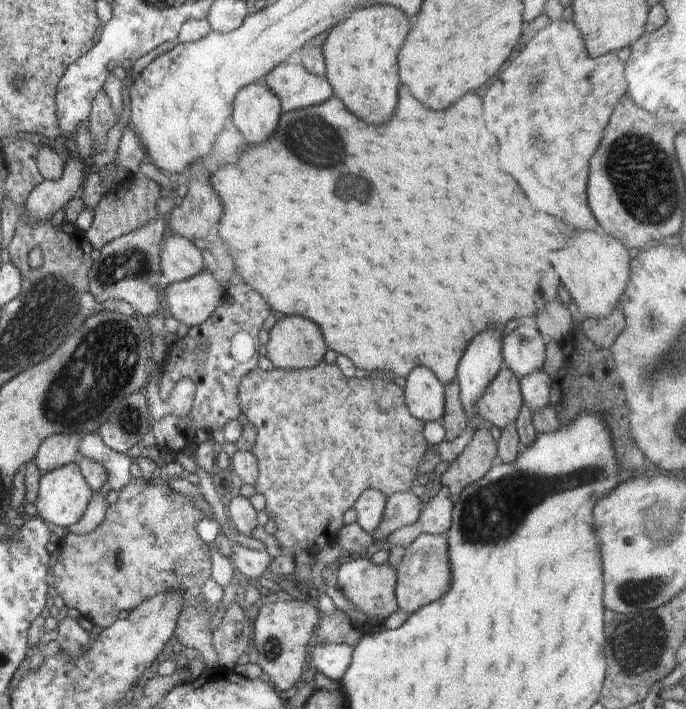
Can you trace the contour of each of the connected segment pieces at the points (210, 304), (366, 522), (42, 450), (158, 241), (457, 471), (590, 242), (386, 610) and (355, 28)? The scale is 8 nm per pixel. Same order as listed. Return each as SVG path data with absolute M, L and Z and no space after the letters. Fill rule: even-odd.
M205 268L191 279L170 283L165 291L170 317L188 327L204 324L225 298L220 276Z
M366 489L354 503L354 510L357 512L357 524L365 530L369 536L378 528L381 523L387 497L379 490Z
M78 434L50 436L38 448L34 458L34 464L40 470L40 474L43 475L69 463L77 463L80 460L80 452L78 452L80 438Z
M157 213L156 218L146 222L142 228L124 233L118 239L102 246L100 256L89 271L90 293L98 303L122 300L130 304L138 315L147 318L161 313L161 295L158 293L161 278L160 252L164 248L163 236L167 219Z
M481 426L469 437L463 453L449 464L441 476L440 486L447 486L454 499L468 485L481 479L498 458L497 443L492 439L489 427Z
M596 230L578 232L572 246L558 252L550 252L548 260L556 268L562 284L568 288L572 300L578 305L581 319L601 319L608 316L616 308L630 278L631 256L627 246L616 236L602 234Z
M370 555L358 560L350 560L344 564L335 565L338 569L336 578L338 579L337 589L352 604L352 608L360 614L361 627L363 621L368 618L373 620L385 620L399 608L395 596L397 586L397 568L389 562L385 564L374 564L370 561Z
M370 4L366 7L360 7L352 12L344 22L335 25L330 30L324 40L321 48L325 59L325 77L328 79L334 96L338 97L346 108L358 116L360 120L368 124L384 124L398 102L398 52L402 48L402 40L406 38L410 24L414 24L414 18L408 18L402 10L390 4Z

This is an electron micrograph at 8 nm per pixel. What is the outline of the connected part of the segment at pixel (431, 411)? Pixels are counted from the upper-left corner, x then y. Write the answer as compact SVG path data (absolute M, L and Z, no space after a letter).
M418 366L405 379L405 403L411 415L425 423L440 422L445 411L445 386L438 377L429 368Z

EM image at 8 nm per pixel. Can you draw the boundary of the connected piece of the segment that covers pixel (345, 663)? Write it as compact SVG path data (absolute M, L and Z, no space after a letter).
M315 642L308 655L316 670L336 683L341 683L344 672L350 666L353 648L334 642Z

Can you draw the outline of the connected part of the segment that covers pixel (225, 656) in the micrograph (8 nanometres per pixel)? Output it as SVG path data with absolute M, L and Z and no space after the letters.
M241 602L228 606L218 628L213 632L213 646L219 665L233 671L234 662L248 651L252 636L252 623Z

